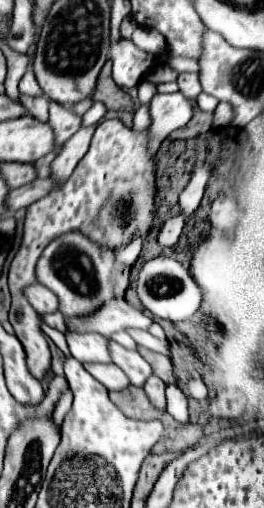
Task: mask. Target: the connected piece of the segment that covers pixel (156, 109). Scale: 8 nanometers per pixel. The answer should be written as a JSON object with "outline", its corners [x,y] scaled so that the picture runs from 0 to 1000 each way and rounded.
{"outline":[[[667,179],[644,187],[591,183],[583,195],[561,203],[561,219],[576,230],[576,246],[561,250],[561,301],[583,309],[598,301],[606,281],[667,254],[697,250],[727,230],[727,207],[712,195]]]}

